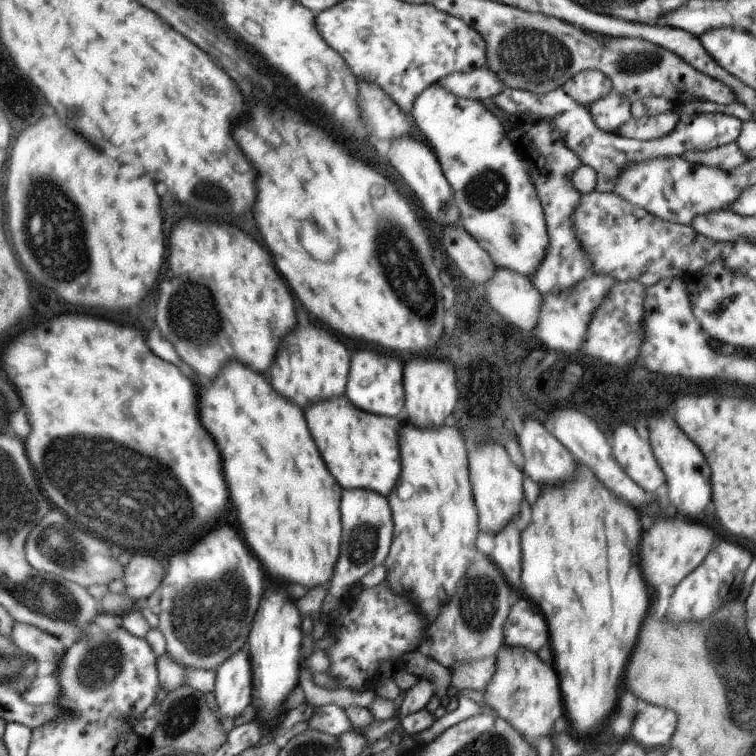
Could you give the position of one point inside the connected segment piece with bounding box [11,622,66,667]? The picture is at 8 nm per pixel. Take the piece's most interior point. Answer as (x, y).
(44, 647)

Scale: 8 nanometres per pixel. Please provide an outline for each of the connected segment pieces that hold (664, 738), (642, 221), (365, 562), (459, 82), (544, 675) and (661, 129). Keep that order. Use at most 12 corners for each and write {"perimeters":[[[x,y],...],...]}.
{"perimeters":[[[639,703],[629,739],[665,748],[676,727],[673,710]],[[615,193],[578,200],[588,274],[644,287],[725,245]],[[343,490],[341,546],[323,599],[322,621],[337,614],[347,586],[390,550],[387,500]],[[483,66],[437,82],[456,97],[483,101],[505,88]],[[498,648],[482,702],[528,743],[563,710],[555,672]],[[663,111],[631,116],[616,130],[628,139],[650,141],[669,135],[678,114]]]}

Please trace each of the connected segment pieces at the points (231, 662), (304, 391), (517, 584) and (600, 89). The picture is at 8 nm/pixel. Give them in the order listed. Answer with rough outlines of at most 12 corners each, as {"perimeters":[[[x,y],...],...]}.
{"perimeters":[[[236,650],[217,668],[213,694],[219,722],[252,702],[248,652]],[[317,324],[295,326],[269,368],[295,404],[344,395],[349,352]],[[518,516],[493,536],[491,560],[513,588],[519,576]],[[597,69],[577,71],[561,87],[585,106],[613,90]]]}

